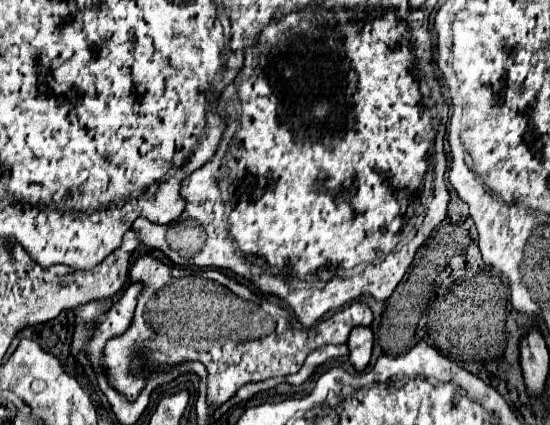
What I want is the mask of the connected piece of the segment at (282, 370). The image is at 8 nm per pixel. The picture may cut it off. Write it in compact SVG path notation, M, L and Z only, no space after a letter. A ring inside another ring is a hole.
M151 255L139 257L131 267L129 277L133 283L143 281L145 289L139 297L131 327L121 337L107 343L103 357L109 383L127 399L135 399L145 385L145 381L135 377L129 367L131 355L139 349L149 357L149 361L155 361L161 367L181 363L185 359L201 361L209 373L207 401L211 407L217 407L249 381L297 373L311 351L329 343L345 343L353 327L371 325L373 321L369 305L355 301L349 307L339 309L333 317L321 321L317 327L295 327L287 309L267 301L263 295L251 291L233 277L223 275L217 269L203 269L195 275L185 275L181 269ZM231 299L251 303L259 315L235 315L235 311L231 311Z

